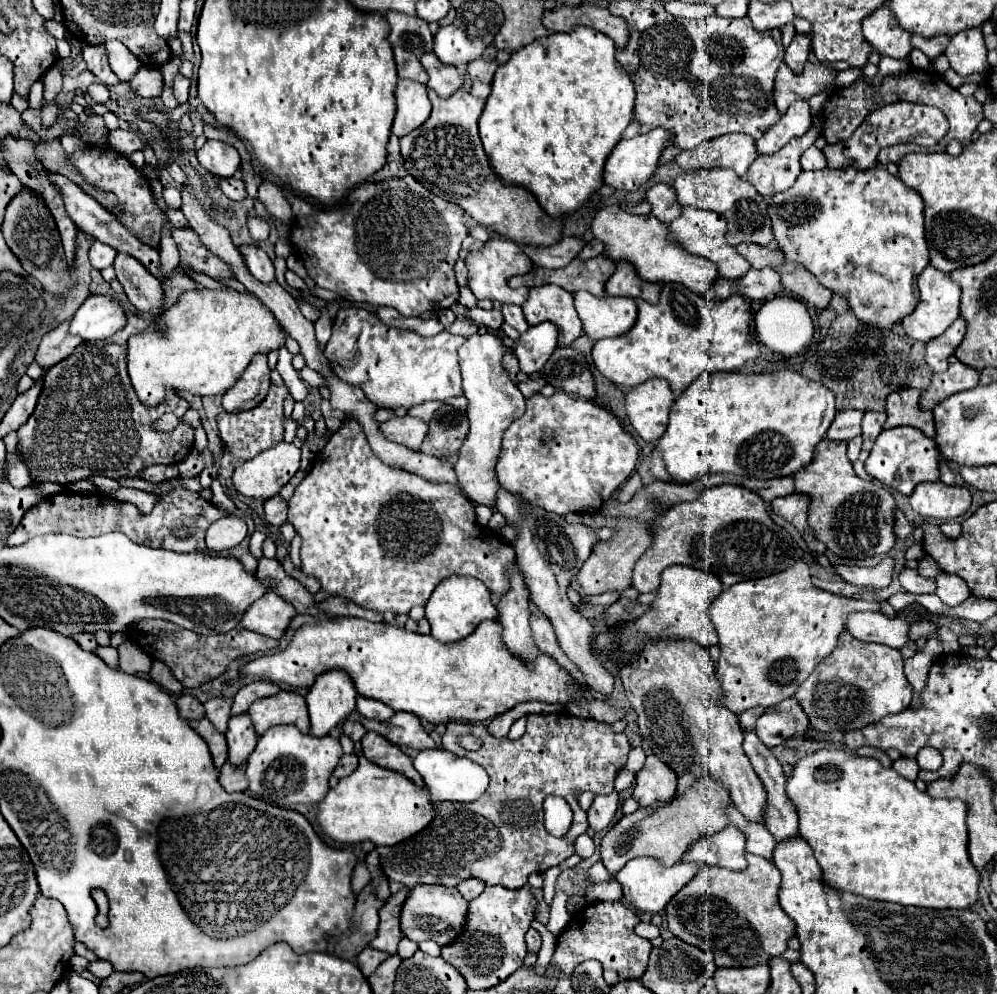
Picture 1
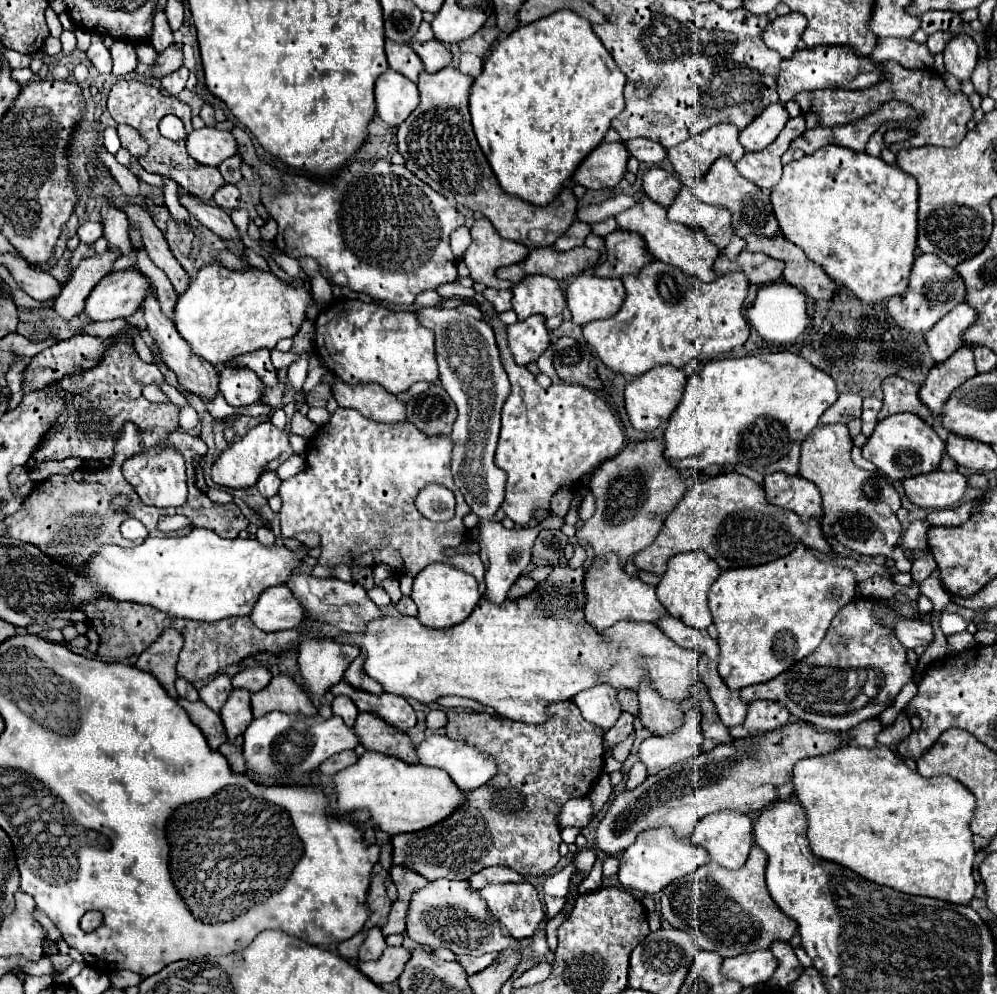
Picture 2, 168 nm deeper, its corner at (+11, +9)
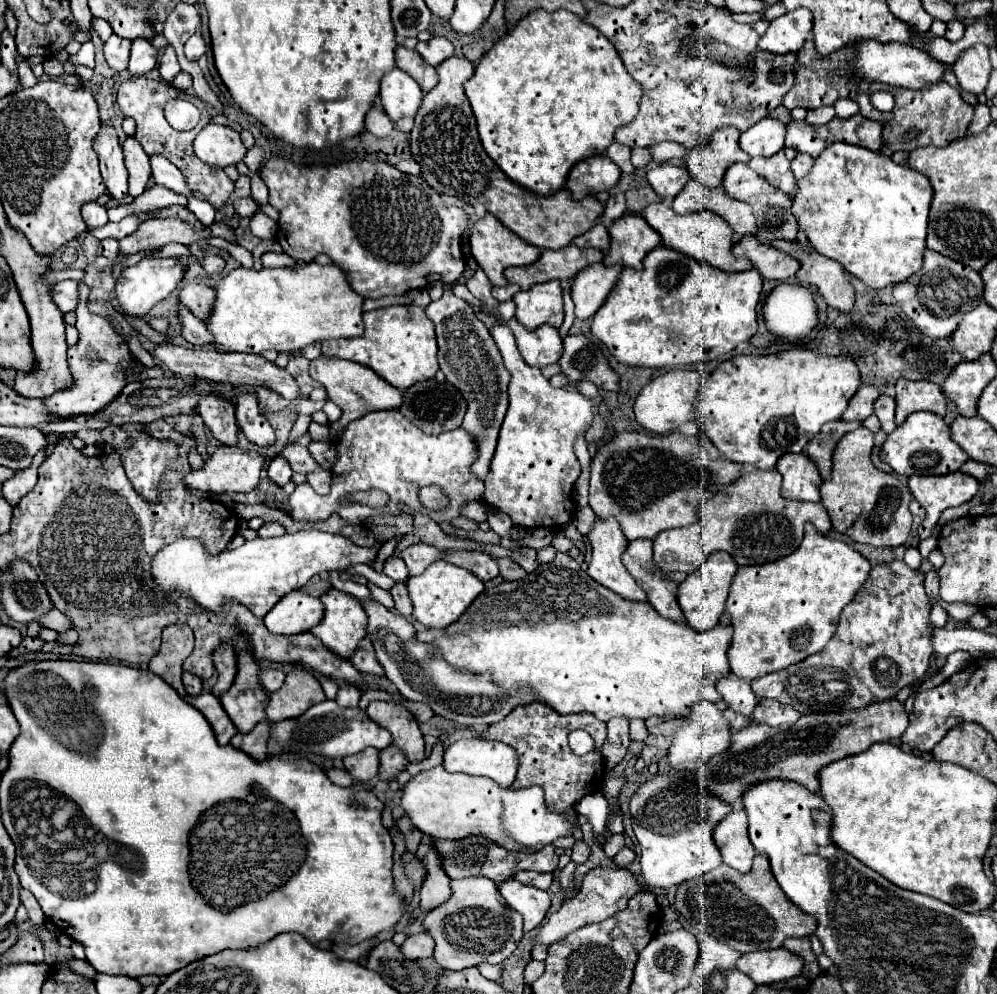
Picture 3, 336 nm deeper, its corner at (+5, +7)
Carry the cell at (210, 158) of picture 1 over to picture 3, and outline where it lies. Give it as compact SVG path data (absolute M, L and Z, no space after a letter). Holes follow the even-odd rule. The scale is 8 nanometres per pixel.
M207 124L195 138L193 148L201 162L221 168L237 164L247 152L239 138L239 132L219 124Z

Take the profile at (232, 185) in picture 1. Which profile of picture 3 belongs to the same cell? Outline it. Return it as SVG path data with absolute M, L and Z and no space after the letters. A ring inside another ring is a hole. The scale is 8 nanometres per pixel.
M237 198L237 200L233 202L233 206L235 206L235 212L237 212L239 216L253 216L253 214L259 210L259 206L255 204L253 198Z

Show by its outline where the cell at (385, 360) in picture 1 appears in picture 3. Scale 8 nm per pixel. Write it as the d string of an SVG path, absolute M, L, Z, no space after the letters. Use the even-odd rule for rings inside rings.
M387 306L371 312L363 312L365 332L359 338L339 338L325 340L323 356L345 358L363 364L377 372L383 380L399 390L407 390L421 380L429 380L437 374L437 342L435 328L419 306Z

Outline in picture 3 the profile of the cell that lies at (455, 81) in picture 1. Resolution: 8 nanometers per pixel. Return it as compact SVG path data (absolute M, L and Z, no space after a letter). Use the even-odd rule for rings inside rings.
M433 36L429 42L419 42L417 44L417 52L421 54L421 58L427 64L439 66L449 56L455 54L455 46L447 38L443 38L443 36Z

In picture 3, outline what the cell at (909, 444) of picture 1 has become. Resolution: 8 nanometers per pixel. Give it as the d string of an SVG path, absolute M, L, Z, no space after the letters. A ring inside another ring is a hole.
M915 412L907 416L907 420L897 426L883 442L879 458L881 462L889 464L895 474L901 476L947 474L959 470L961 464L967 462L967 454L951 440L949 426L943 422L941 416L935 416L933 412Z

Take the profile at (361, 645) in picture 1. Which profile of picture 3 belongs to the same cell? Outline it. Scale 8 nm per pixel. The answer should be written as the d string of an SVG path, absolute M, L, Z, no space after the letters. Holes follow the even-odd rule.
M557 552L555 560L551 564L539 566L535 572L527 574L523 580L519 580L519 582L501 582L501 584L497 584L493 588L485 588L481 592L481 596L471 604L471 608L455 624L447 626L445 630L419 630L415 636L417 638L431 636L431 644L433 644L431 652L435 656L441 656L455 670L467 670L471 674L485 674L485 672L489 672L493 676L493 682L497 686L501 686L509 696L517 696L521 690L529 688L537 702L553 708L561 716L577 714L577 712L591 712L599 720L607 722L607 720L611 720L615 716L625 716L629 720L631 718L647 720L649 716L669 716L669 718L683 716L683 718L687 718L691 714L691 708L699 700L717 702L717 698L721 698L721 696L715 690L715 682L719 680L719 676L729 672L727 650L729 650L729 644L731 644L731 626L721 626L719 624L713 630L701 634L701 632L695 632L689 624L673 622L673 620L667 620L667 618L659 616L651 604L627 604L619 596L615 596L615 592L611 592L611 590L603 588L601 584L597 584L595 580L591 580L591 576L569 554Z

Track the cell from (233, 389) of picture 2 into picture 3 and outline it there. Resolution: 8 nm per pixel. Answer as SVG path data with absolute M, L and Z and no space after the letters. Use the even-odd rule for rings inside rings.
M239 392L237 394L237 424L245 432L245 436L257 446L269 446L275 442L275 432L269 426L267 418L257 410L257 394L255 392Z

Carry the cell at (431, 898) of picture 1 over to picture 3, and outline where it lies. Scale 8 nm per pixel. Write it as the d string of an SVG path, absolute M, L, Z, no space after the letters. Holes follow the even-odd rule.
M487 878L451 880L453 894L439 908L431 910L423 920L423 930L433 936L433 958L439 966L449 970L463 970L479 962L501 964L507 960L523 938L523 922L519 914L511 912L499 896L497 884Z

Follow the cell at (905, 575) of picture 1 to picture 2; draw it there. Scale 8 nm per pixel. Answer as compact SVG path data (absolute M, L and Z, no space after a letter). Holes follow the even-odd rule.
M819 424L801 446L799 474L811 480L823 496L823 534L827 540L839 542L859 554L891 556L899 572L909 572L911 562L905 558L903 548L897 546L901 522L897 520L895 512L901 508L901 498L885 476L855 466L851 460L851 450L853 438L845 424Z

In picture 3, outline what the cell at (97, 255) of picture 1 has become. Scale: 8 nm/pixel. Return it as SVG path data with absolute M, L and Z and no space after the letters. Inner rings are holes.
M89 202L81 208L81 214L83 214L83 220L87 224L87 228L101 228L105 226L109 220L107 220L107 212L105 212L105 206L99 206L95 202Z

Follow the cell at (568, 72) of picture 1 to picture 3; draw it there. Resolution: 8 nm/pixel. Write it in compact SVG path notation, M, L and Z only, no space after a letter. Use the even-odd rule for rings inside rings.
M567 10L533 12L525 16L505 38L481 58L471 80L465 82L465 94L477 118L477 130L483 148L495 164L515 184L539 194L551 196L565 186L571 168L589 156L603 154L619 126L627 124L639 110L641 88L625 72L625 66L613 44L593 26Z

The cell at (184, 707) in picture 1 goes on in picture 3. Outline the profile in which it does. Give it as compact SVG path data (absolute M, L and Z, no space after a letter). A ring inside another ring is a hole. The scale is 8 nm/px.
M189 672L183 674L183 686L185 686L185 690L187 690L189 696L199 696L199 694L203 692L203 688L201 688L201 680L199 680L197 676L189 674Z

